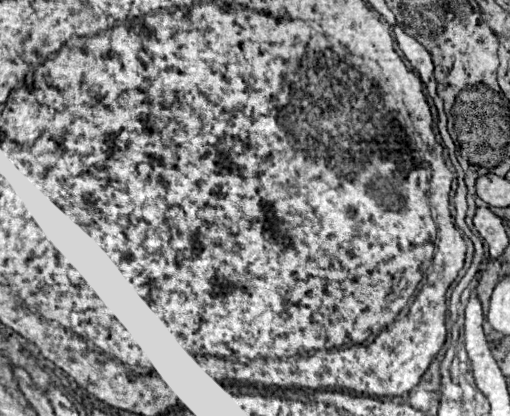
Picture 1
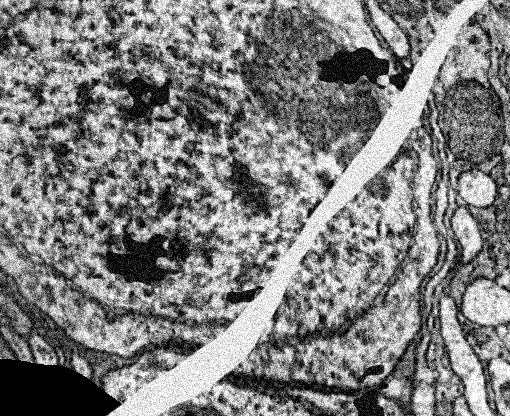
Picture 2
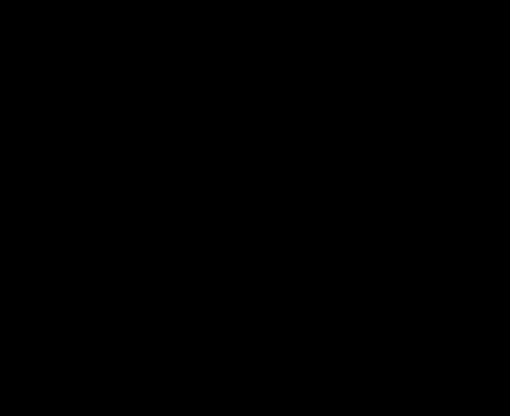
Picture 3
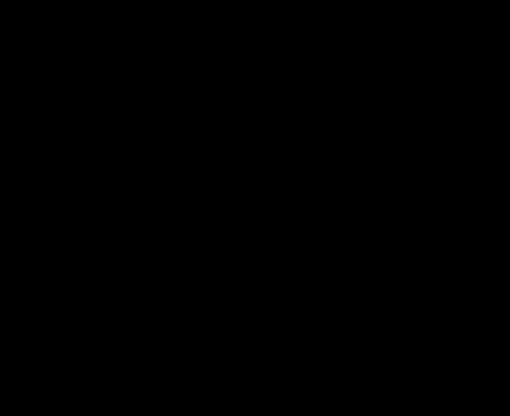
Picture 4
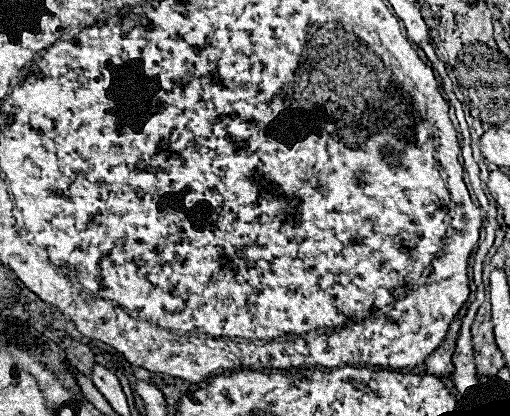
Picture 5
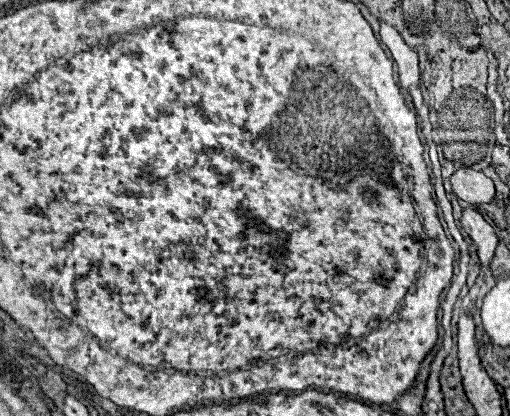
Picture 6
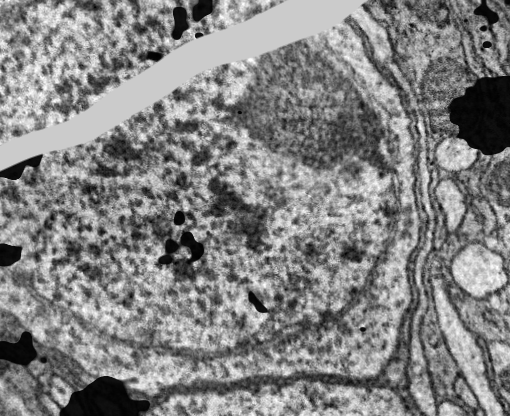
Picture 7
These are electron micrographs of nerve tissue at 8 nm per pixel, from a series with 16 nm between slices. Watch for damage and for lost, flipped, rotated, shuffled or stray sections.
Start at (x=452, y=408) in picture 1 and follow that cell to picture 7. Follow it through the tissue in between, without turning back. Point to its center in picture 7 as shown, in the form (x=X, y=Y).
(x=419, y=385)

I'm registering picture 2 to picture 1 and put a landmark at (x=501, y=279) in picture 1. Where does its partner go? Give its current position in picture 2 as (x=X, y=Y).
(x=473, y=280)

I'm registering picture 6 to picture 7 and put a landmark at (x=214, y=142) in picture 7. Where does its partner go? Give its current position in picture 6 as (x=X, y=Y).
(x=238, y=165)

